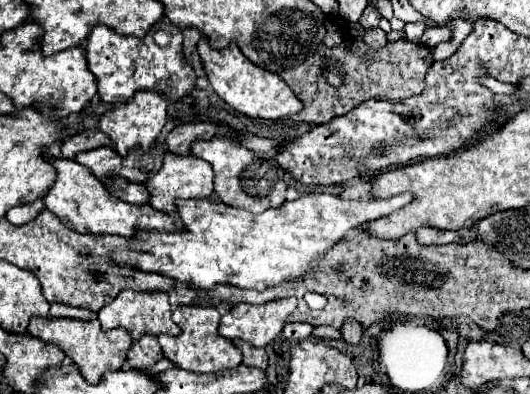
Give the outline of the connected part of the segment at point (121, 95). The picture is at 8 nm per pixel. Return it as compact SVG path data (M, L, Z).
M165 18L159 20L143 38L121 36L111 32L107 26L95 26L83 48L87 68L97 80L99 98L109 104L123 104L131 100L135 90L155 90L173 102L187 96L195 88L195 72L181 52L181 42L181 30Z

